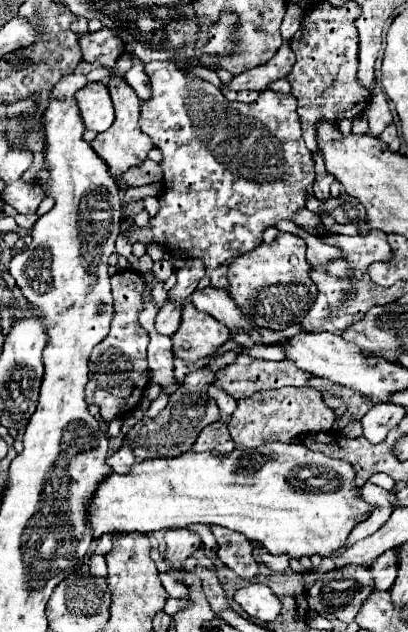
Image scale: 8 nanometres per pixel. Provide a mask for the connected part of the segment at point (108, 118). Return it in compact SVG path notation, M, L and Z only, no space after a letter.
M93 82L81 88L77 94L77 104L81 110L81 118L87 130L103 132L113 124L113 104L109 98L109 90L103 82Z

